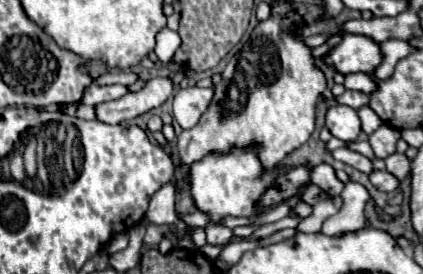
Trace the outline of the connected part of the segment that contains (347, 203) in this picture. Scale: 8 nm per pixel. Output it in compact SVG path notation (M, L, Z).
M350 180L344 184L341 198L343 204L340 211L336 215L328 217L322 225L322 233L326 233L326 235L340 235L340 233L348 233L348 231L358 231L366 225L364 208L370 198L367 189Z

